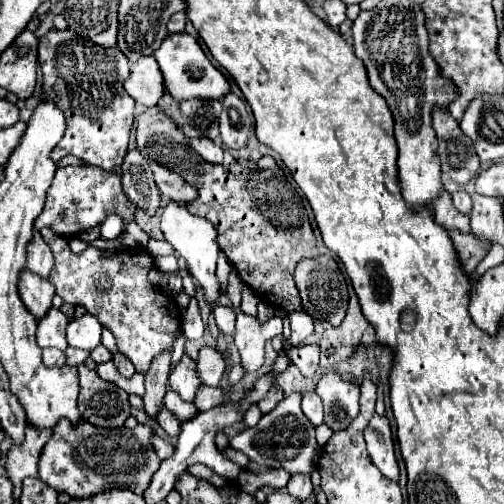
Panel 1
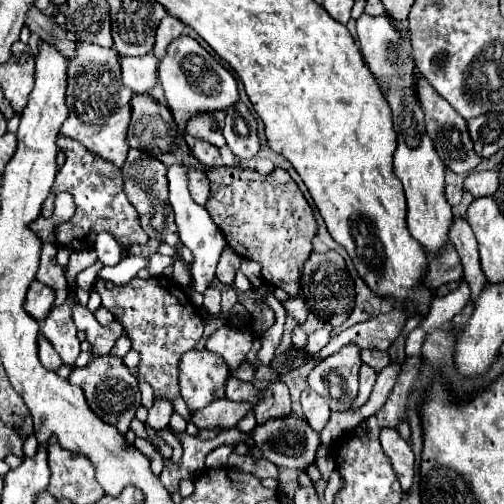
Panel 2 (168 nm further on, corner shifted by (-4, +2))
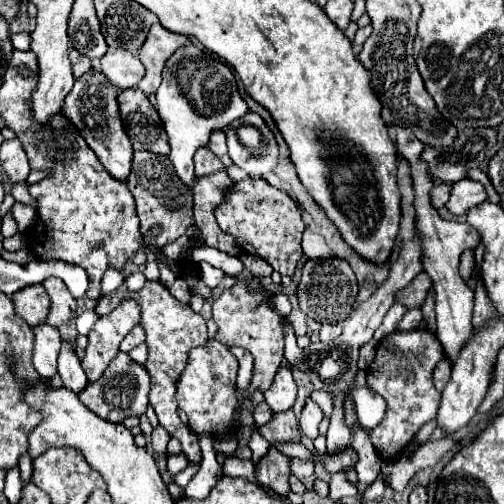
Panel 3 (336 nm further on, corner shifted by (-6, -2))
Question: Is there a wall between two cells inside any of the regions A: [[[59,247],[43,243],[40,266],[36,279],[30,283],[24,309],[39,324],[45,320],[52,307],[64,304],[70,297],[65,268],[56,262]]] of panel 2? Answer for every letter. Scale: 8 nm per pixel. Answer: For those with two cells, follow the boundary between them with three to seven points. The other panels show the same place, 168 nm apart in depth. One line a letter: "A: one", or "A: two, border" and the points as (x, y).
A: two, border (35, 279), (45, 283), (53, 290), (54, 306)

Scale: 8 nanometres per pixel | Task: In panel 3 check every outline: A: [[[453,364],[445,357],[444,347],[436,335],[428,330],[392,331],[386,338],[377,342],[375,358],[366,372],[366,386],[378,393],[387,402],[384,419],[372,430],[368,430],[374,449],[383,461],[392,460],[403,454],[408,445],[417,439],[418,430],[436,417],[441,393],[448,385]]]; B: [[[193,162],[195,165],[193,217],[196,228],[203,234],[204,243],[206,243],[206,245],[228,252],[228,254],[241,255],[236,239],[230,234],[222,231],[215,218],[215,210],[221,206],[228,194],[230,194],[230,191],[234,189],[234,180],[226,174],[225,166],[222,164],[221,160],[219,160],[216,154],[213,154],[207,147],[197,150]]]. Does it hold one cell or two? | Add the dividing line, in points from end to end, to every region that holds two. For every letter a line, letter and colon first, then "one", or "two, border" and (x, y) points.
A: two, border (444, 356), (432, 370), (432, 383), (441, 392)
B: two, border (224, 170), (208, 173), (195, 179)

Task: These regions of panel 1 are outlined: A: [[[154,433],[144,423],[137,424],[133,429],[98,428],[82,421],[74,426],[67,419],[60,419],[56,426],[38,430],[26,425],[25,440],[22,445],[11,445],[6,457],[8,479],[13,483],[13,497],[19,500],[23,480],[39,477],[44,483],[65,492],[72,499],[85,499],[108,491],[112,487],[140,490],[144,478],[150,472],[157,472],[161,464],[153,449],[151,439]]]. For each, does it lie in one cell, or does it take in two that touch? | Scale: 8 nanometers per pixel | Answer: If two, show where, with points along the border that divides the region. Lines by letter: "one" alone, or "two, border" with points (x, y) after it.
A: two, border (52, 428), (49, 440), (44, 445), (38, 458), (37, 468), (39, 476)

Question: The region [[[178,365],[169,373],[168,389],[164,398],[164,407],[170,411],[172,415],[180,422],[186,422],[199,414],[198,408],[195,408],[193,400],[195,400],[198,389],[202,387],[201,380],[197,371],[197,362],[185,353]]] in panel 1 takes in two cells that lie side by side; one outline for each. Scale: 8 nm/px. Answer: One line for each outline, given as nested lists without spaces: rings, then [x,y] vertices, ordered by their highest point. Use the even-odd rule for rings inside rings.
[[[185,353],[178,365],[169,373],[168,388],[174,390],[183,401],[193,403],[198,389],[202,387],[197,362]]]
[[[167,389],[163,402],[164,407],[180,422],[186,422],[199,414],[195,404],[183,401],[172,389]]]

